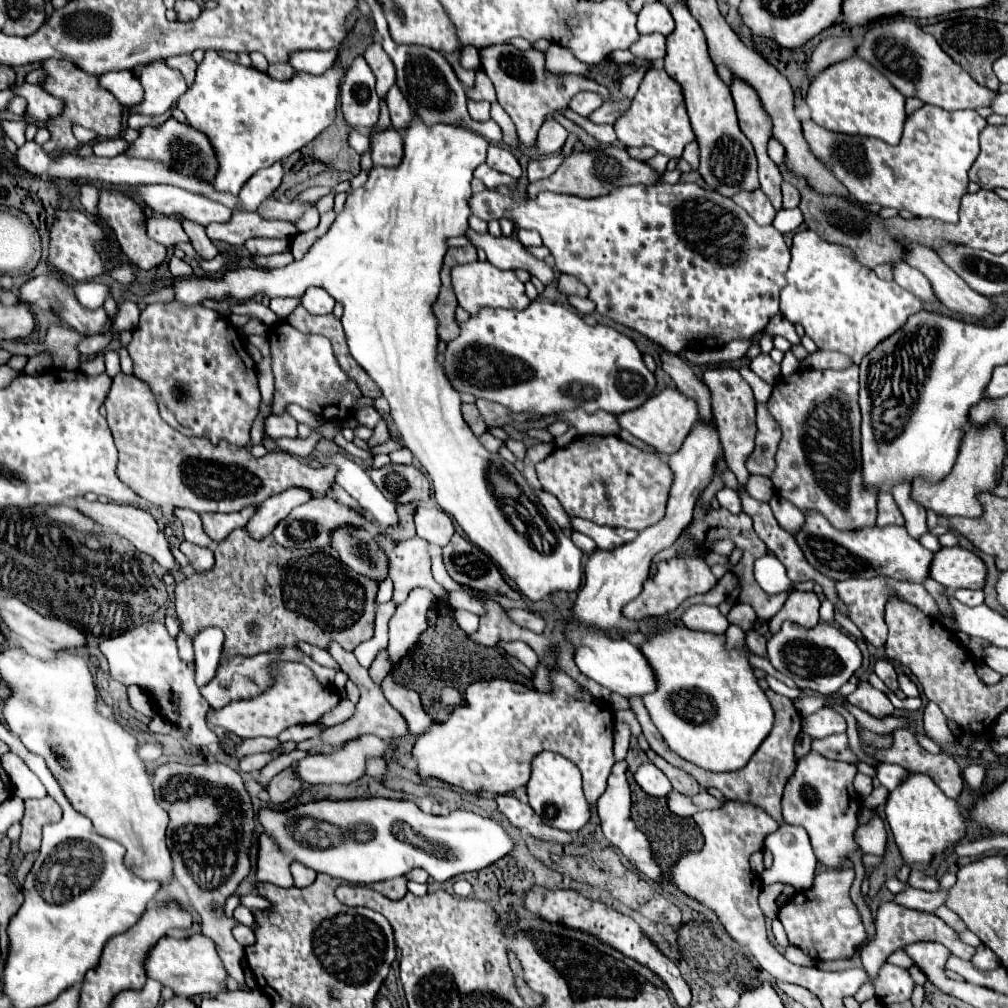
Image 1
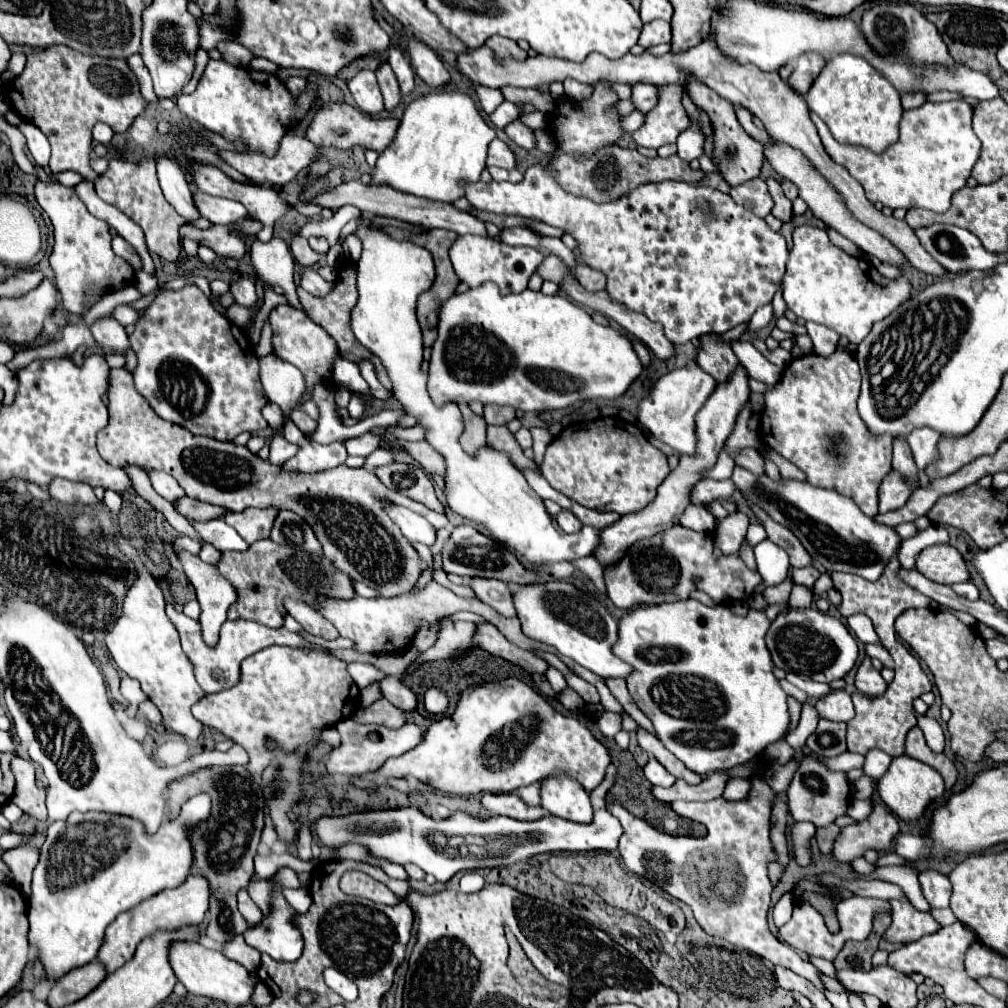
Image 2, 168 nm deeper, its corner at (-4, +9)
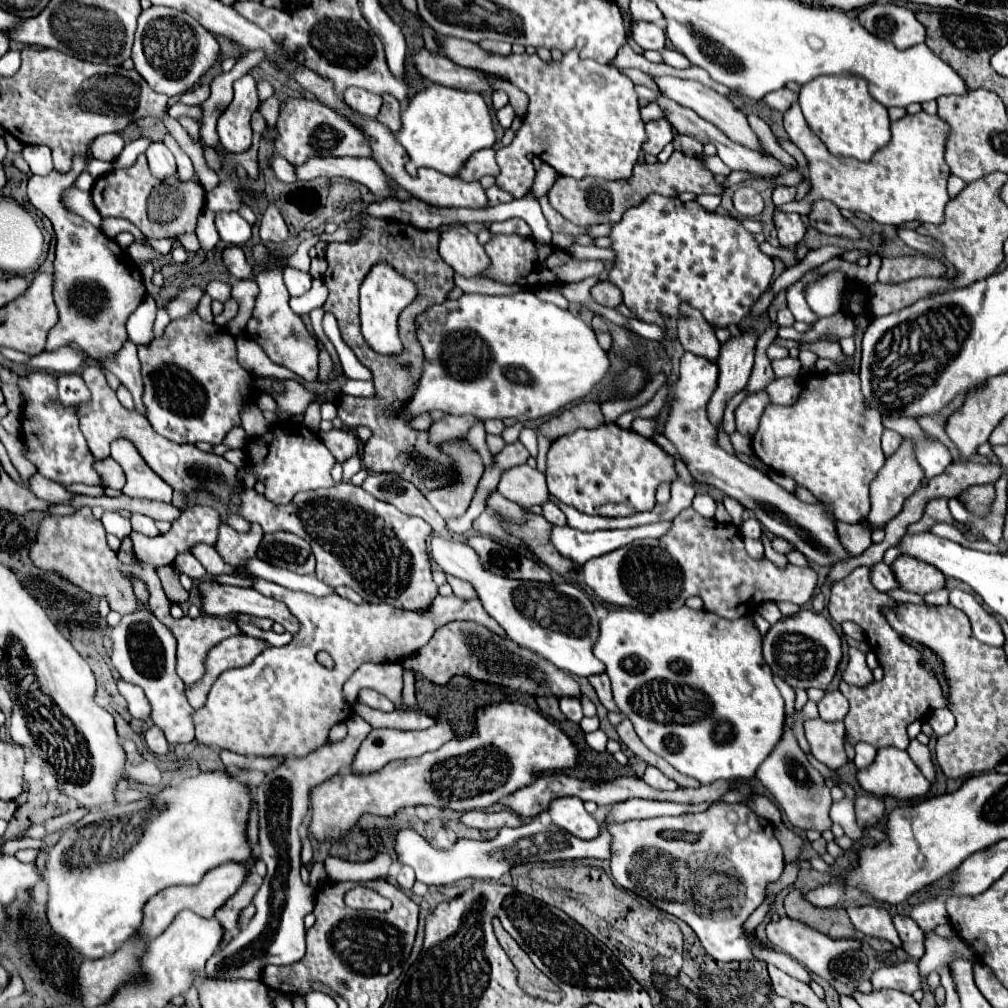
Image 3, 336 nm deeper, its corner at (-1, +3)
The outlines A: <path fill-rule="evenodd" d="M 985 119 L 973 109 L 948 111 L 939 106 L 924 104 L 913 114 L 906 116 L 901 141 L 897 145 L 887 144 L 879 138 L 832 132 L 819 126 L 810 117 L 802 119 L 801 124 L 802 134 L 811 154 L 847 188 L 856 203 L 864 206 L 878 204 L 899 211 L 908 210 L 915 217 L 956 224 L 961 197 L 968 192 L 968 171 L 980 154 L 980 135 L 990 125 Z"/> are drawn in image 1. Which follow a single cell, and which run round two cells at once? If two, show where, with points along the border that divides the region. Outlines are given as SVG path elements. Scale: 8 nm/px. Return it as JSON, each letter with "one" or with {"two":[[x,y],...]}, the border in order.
{"A":"one"}

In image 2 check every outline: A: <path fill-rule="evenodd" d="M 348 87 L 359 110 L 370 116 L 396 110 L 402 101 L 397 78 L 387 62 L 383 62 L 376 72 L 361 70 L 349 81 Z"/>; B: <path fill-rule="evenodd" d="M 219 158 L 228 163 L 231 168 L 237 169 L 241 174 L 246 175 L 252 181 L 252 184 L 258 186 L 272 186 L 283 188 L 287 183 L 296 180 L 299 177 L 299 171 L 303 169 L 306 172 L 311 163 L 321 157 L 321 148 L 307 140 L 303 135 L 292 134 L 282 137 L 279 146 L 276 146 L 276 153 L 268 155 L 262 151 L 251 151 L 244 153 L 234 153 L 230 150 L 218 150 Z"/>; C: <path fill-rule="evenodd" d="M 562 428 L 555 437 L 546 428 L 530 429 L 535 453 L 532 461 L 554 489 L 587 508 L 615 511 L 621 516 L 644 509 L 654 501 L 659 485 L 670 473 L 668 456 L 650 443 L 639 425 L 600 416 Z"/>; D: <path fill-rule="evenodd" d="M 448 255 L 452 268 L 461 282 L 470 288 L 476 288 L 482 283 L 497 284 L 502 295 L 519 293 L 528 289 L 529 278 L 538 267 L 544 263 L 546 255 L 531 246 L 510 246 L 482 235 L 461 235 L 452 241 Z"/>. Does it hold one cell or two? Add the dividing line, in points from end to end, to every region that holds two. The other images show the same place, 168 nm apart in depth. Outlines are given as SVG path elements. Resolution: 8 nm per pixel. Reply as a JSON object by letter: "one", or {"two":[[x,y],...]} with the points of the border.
{"A":{"two":[[376,72],[375,78],[385,110]]},"B":"one","C":{"two":[[554,437],[546,446],[540,466]]},"D":"one"}

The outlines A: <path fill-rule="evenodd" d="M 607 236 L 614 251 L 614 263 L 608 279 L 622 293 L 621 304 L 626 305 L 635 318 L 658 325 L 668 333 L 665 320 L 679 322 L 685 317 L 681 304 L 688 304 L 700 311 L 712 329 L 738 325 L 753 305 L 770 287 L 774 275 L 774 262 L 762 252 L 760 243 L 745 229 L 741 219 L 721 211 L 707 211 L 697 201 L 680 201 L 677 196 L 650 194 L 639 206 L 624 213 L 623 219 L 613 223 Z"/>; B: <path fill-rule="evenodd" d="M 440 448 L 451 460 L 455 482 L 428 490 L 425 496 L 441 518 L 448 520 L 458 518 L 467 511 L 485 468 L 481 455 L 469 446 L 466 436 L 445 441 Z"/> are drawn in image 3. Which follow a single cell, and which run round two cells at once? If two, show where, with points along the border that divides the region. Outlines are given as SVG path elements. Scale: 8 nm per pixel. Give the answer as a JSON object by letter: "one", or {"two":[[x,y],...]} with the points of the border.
{"A":"one","B":"one"}

